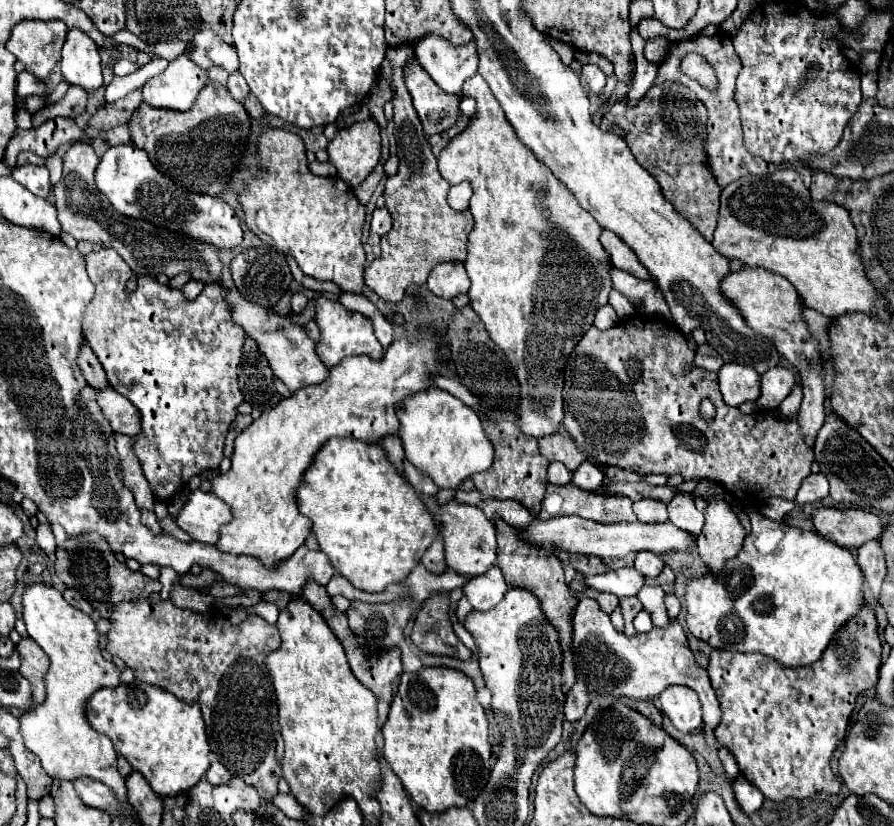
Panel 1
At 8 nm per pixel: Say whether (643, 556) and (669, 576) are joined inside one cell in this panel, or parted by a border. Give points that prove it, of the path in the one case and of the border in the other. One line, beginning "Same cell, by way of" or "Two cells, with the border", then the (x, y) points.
Two cells, with the border (645, 577), (657, 577), (658, 575), (660, 575), (665, 565)

